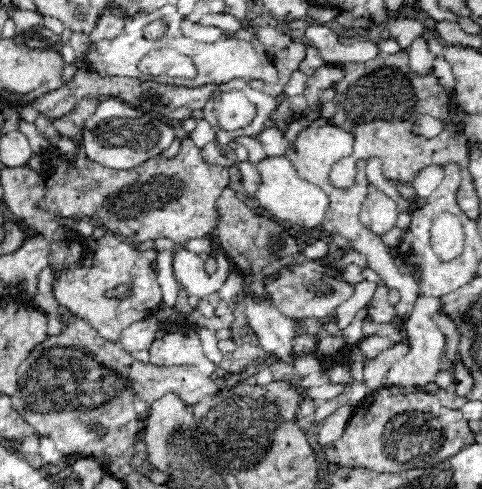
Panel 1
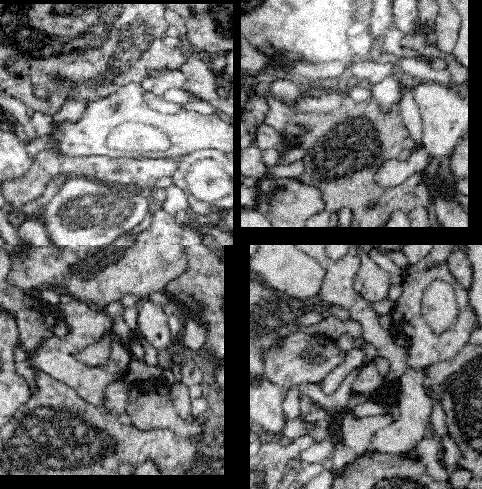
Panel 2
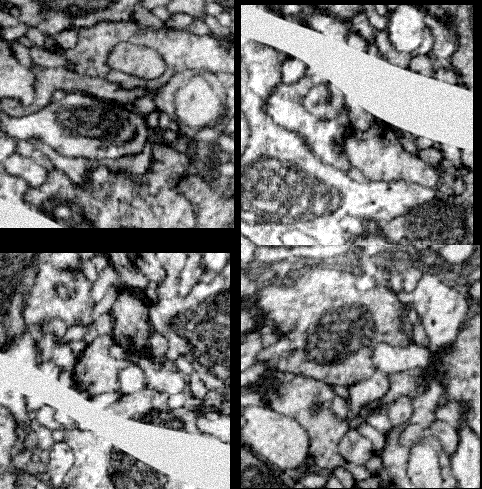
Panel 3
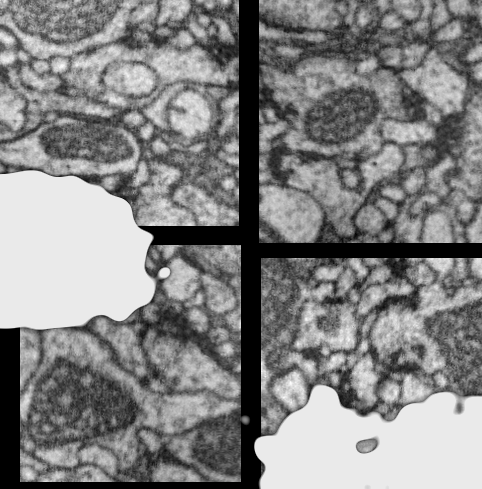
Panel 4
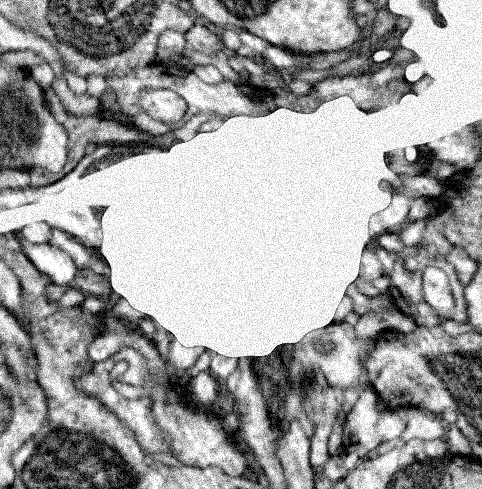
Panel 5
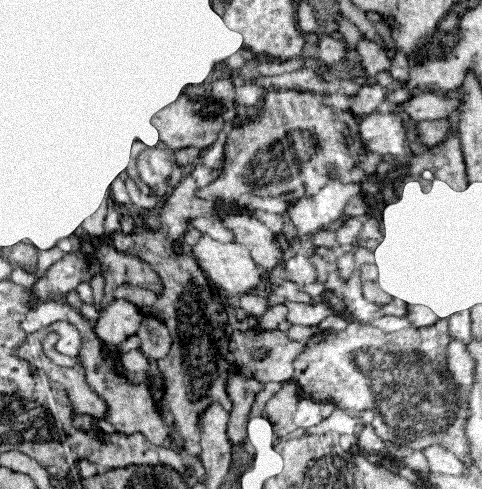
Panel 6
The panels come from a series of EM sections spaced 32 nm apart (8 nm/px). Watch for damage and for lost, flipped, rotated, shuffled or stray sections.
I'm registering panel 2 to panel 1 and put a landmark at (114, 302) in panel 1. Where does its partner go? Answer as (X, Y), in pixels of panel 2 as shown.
(88, 365)

